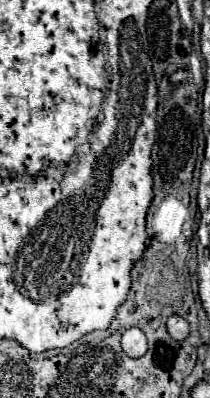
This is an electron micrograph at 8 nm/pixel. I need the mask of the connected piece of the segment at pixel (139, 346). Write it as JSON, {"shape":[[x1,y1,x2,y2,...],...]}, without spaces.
{"shape":[[130,328,122,334,122,350,130,358,140,358,146,354,146,336,140,328]]}

